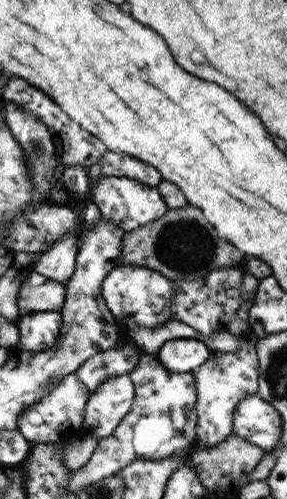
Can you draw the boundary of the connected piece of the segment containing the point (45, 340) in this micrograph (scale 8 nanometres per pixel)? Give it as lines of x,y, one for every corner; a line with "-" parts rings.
32,312
16,321
20,332
18,346
29,352
41,352
52,347
58,339
62,325
60,312

